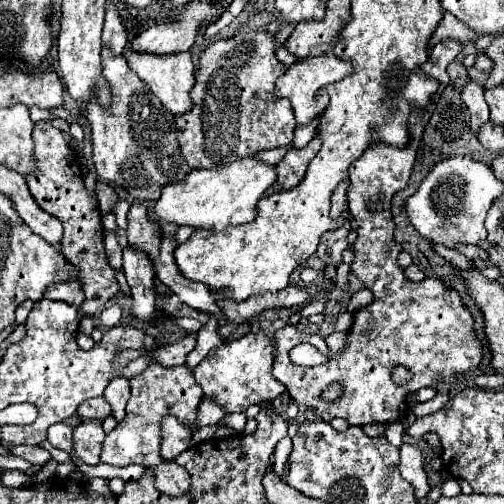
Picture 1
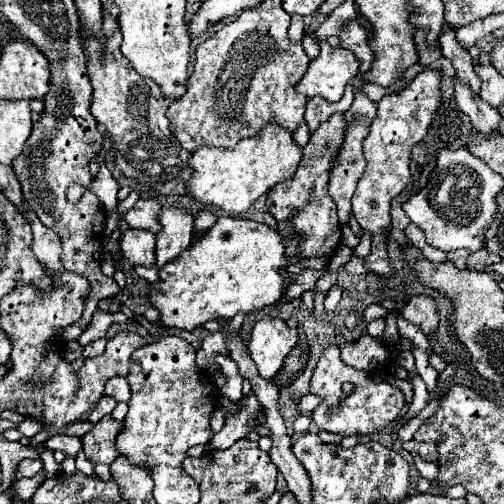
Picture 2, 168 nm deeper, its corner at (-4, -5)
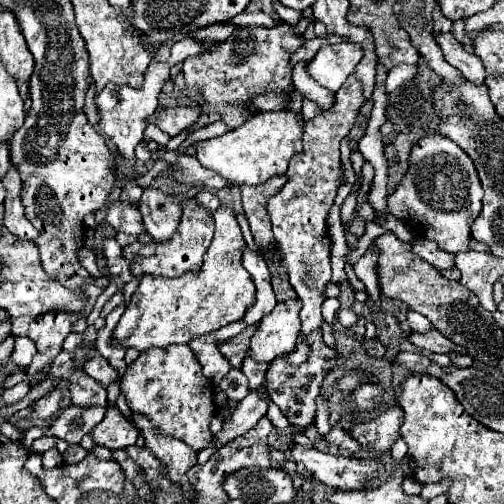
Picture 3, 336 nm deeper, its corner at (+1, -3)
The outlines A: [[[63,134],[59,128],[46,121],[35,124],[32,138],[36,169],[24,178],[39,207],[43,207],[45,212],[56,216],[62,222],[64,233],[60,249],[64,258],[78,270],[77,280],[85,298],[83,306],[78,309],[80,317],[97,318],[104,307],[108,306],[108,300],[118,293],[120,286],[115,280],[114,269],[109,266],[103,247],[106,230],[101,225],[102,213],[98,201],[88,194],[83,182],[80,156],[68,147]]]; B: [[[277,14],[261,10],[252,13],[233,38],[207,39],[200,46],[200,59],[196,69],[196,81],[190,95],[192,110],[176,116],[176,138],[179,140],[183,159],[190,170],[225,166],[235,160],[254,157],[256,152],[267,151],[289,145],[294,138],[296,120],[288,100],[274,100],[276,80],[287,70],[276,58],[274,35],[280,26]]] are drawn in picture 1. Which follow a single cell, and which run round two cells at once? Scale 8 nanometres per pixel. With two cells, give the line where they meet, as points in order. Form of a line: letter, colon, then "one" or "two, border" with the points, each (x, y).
A: one
B: one

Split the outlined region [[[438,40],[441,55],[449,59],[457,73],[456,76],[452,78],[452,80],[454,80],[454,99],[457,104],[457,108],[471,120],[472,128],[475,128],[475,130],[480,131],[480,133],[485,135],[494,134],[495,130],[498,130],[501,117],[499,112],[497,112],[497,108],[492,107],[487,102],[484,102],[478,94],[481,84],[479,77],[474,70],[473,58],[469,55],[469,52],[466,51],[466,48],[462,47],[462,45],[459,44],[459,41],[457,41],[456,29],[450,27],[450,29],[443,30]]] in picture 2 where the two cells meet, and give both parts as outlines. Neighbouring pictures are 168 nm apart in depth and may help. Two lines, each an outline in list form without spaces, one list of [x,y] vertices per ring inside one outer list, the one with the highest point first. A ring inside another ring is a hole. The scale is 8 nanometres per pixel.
[[[456,29],[443,30],[439,37],[439,44],[441,55],[449,59],[456,71],[456,77],[464,81],[466,86],[474,91],[475,94],[479,93],[481,88],[480,80],[474,70],[474,61],[466,48],[459,44],[456,39]]]
[[[454,76],[454,99],[457,108],[471,120],[472,128],[485,135],[494,134],[498,130],[501,117],[497,108],[484,102],[479,94],[475,94],[464,81]]]

